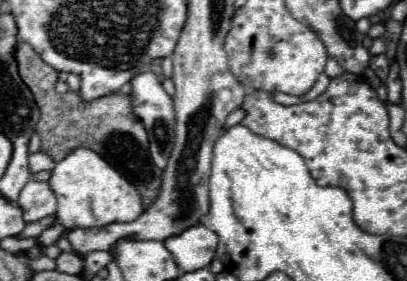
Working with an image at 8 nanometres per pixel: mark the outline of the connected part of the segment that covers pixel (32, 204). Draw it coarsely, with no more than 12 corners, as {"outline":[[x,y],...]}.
{"outline":[[29,180],[17,204],[27,222],[57,210],[49,182]]}

